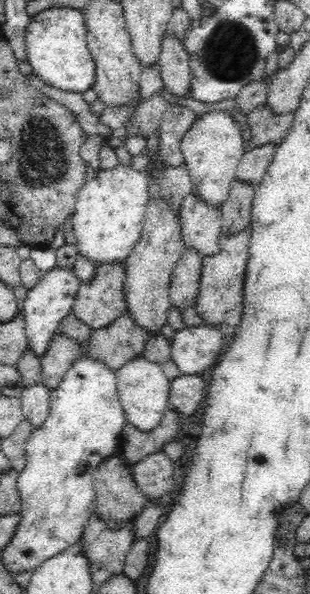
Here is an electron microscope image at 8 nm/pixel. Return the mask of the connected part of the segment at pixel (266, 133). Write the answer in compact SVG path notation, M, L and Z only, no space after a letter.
M264 104L246 114L253 133L252 143L257 147L266 145L270 141L282 142L290 133L290 127L294 123L294 112L278 114L272 110L270 104Z

